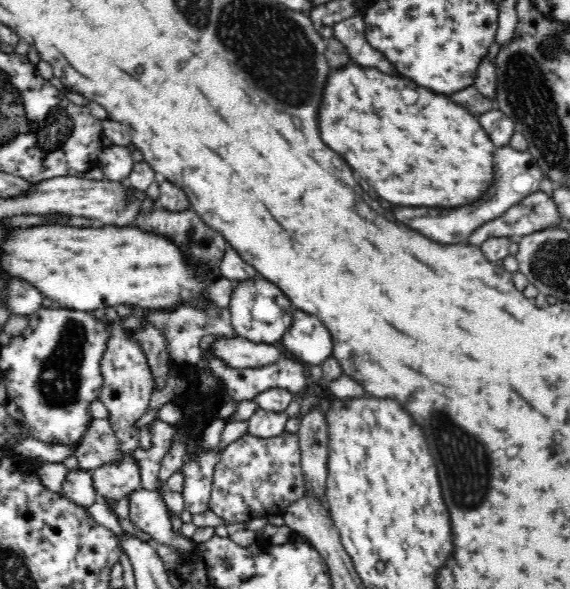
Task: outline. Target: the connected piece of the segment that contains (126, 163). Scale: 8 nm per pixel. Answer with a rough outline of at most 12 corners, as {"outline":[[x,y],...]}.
{"outline":[[112,144],[99,155],[104,178],[126,183],[133,158],[129,147]]}

